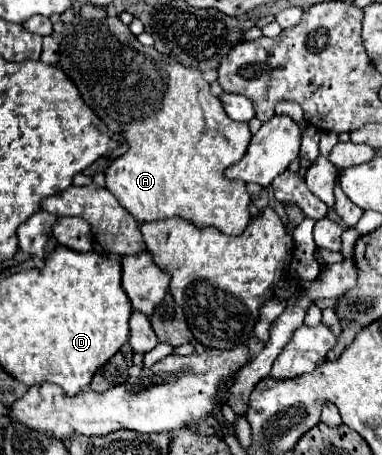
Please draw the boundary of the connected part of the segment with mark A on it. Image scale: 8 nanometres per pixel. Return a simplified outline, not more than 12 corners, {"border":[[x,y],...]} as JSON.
{"border":[[117,17],[79,21],[61,69],[129,151],[107,189],[137,221],[241,235],[225,169],[251,131],[199,69]]}

